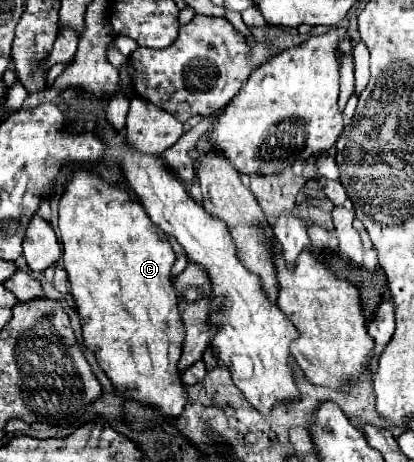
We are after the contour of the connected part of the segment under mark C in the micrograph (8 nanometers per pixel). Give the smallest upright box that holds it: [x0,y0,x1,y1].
[59,168,187,422]

